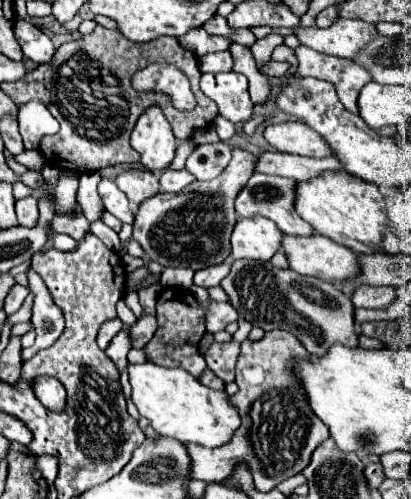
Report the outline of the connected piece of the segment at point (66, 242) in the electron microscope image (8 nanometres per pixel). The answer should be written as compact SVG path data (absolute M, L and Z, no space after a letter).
M49 229L49 237L53 239L53 247L59 249L59 251L73 251L77 247L77 241L71 239L69 235L55 235L51 229Z

